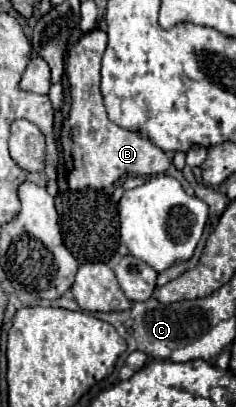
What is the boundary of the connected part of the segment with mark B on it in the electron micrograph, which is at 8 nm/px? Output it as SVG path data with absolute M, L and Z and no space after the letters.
M94 29L72 45L66 59L72 107L68 117L62 121L60 145L70 189L104 189L124 175L160 175L170 167L170 157L150 139L144 139L138 131L122 129L108 119L100 95L100 61L106 43L106 33L102 29Z

